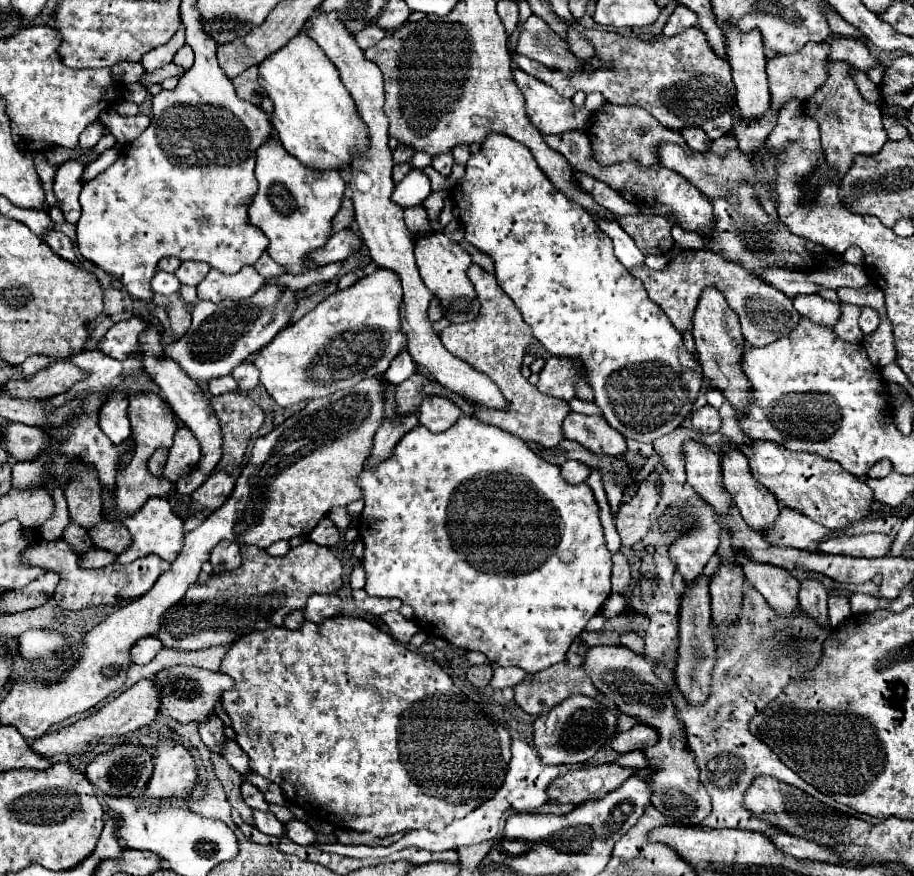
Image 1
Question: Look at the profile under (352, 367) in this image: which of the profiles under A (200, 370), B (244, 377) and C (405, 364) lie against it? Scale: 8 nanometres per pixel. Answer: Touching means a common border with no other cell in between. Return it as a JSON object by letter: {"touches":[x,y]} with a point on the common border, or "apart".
{"A":{"touches":[270,342]},"B":{"touches":[257,368]},"C":{"touches":[393,361]}}

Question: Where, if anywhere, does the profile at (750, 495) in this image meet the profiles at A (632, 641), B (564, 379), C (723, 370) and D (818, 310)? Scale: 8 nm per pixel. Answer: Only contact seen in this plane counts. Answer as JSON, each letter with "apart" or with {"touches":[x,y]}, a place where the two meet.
{"A":"apart","B":"apart","C":"apart","D":"apart"}

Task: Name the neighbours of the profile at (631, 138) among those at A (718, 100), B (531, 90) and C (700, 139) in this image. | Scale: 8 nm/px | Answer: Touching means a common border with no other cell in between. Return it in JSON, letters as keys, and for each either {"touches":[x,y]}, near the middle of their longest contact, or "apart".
{"A":{"touches":[647,112]},"B":{"touches":[590,122]},"C":{"touches":[683,139]}}

